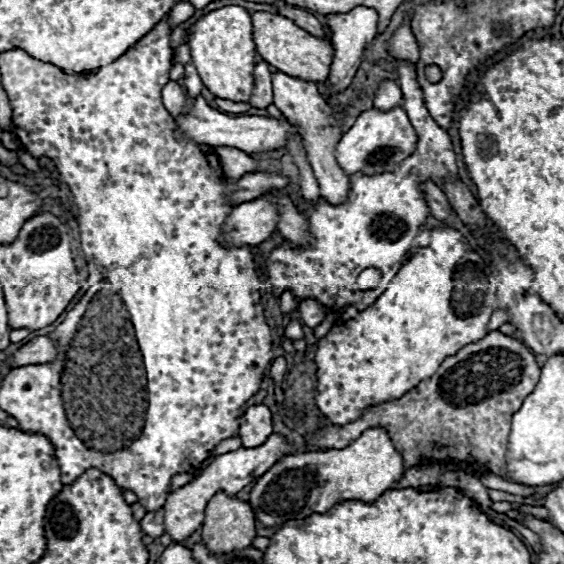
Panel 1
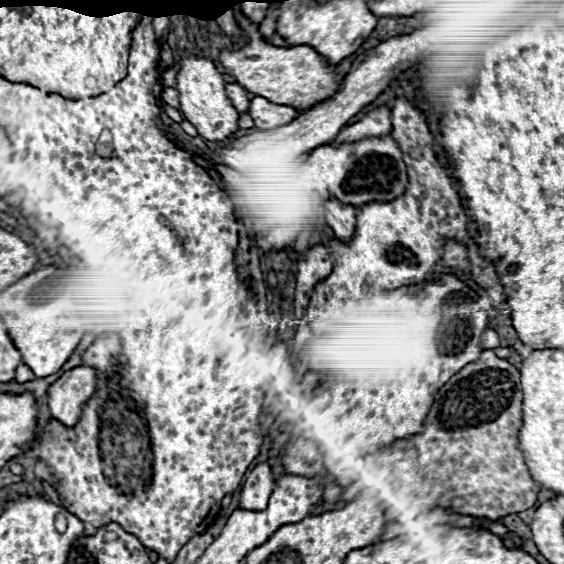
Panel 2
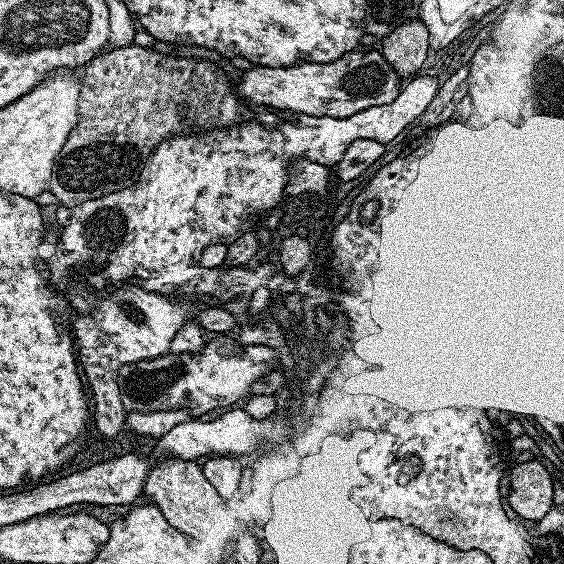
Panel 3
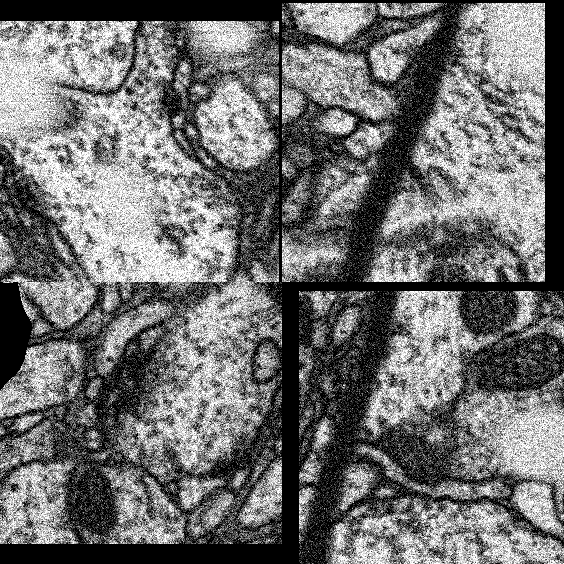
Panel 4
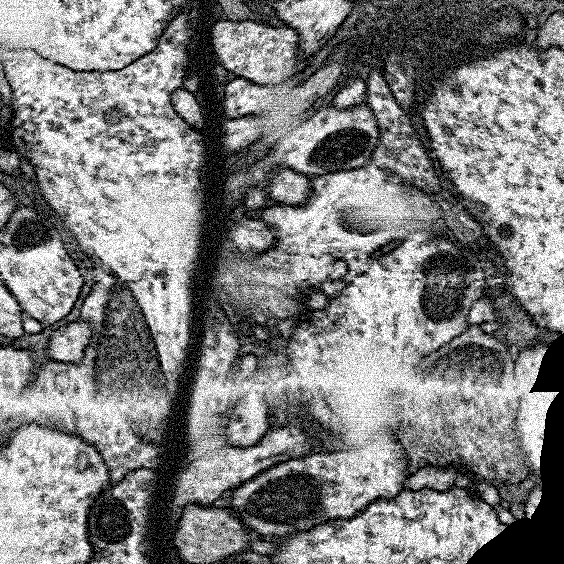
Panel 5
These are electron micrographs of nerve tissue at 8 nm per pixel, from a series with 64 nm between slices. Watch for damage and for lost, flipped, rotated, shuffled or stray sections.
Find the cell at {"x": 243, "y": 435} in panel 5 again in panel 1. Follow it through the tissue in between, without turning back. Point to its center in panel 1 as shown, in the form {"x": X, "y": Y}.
{"x": 256, "y": 426}

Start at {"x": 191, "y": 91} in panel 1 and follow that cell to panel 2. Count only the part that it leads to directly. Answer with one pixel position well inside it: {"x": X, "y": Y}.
{"x": 170, "y": 97}

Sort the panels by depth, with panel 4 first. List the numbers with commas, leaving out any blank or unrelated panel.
4, 3, 2, 5, 1

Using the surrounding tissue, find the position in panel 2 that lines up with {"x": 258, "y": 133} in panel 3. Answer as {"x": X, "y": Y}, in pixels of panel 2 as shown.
{"x": 344, "y": 480}

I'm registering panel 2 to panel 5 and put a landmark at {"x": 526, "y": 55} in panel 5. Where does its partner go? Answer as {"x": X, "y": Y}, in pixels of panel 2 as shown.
{"x": 546, "y": 39}

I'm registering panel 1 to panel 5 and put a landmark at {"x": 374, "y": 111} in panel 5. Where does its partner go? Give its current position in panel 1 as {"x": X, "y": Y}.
{"x": 408, "y": 122}

